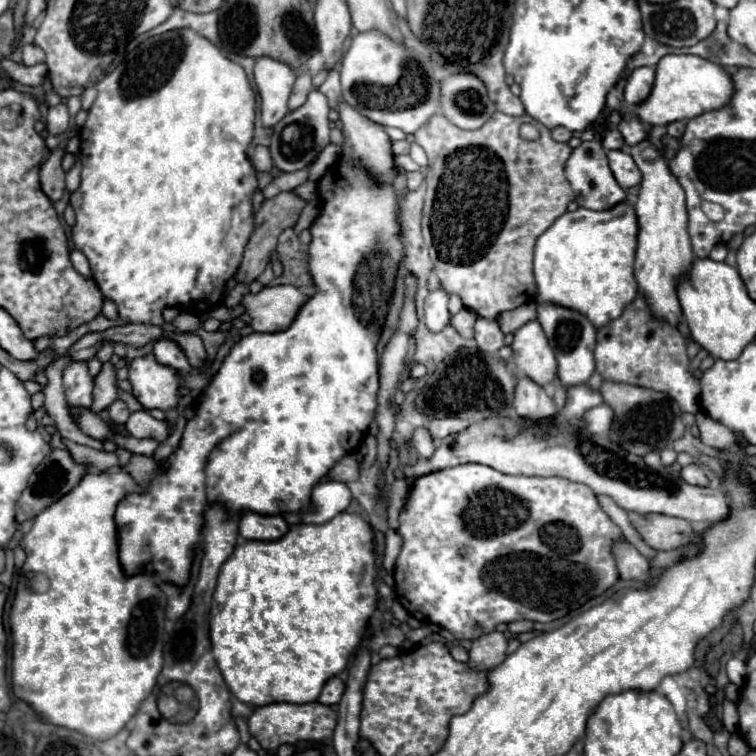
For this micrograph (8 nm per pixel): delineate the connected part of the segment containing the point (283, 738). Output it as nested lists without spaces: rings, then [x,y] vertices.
[[[270,703],[264,707],[254,707],[252,715],[248,717],[248,731],[252,737],[258,739],[260,747],[268,753],[276,753],[280,745],[296,745],[302,741],[312,741],[316,745],[332,745],[334,727],[338,723],[338,715],[332,707],[322,703],[306,703],[306,705],[292,705],[292,703]]]

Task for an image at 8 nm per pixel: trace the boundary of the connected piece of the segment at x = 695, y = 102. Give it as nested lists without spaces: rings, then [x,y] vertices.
[[[664,55],[656,67],[656,81],[646,103],[636,107],[636,115],[648,125],[668,125],[680,119],[694,119],[706,111],[722,109],[734,95],[732,75],[722,65],[698,55]]]

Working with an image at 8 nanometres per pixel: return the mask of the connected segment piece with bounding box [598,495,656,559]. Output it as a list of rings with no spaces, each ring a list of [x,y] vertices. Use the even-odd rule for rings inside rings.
[[[604,495],[598,497],[598,503],[604,509],[604,513],[622,529],[622,535],[626,535],[626,539],[630,539],[630,543],[634,543],[634,547],[638,547],[638,551],[642,551],[642,555],[646,555],[648,559],[656,555],[656,551],[652,547],[646,547],[646,543],[642,543],[642,539],[638,539],[638,533],[634,531],[634,527],[630,527],[626,511],[622,511],[610,497],[604,497]]]

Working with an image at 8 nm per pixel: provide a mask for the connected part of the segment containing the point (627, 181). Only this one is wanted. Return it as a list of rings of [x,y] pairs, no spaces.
[[[608,151],[610,169],[622,189],[630,189],[640,183],[640,171],[634,159],[626,151]]]

